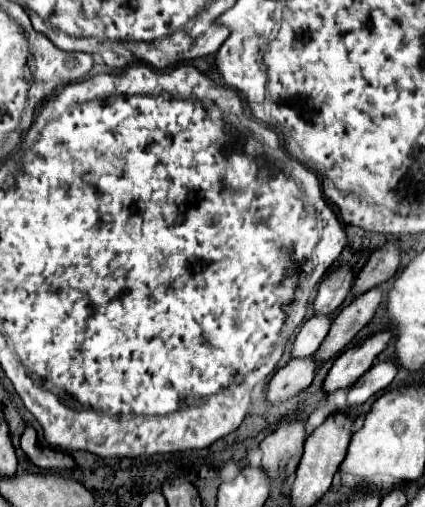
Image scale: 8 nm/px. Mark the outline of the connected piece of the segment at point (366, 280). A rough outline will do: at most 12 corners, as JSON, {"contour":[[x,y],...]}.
{"contour":[[399,247],[377,249],[355,277],[351,295],[367,293],[395,275]]}

